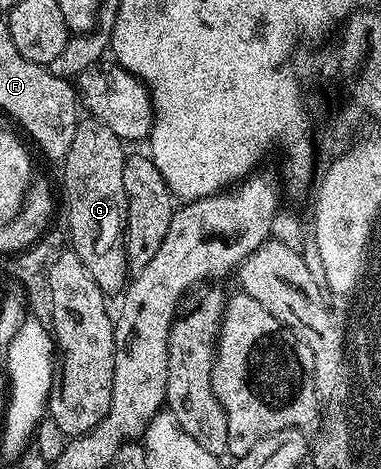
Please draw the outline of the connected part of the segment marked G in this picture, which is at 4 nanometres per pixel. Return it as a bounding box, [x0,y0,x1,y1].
[63,116,131,296]

